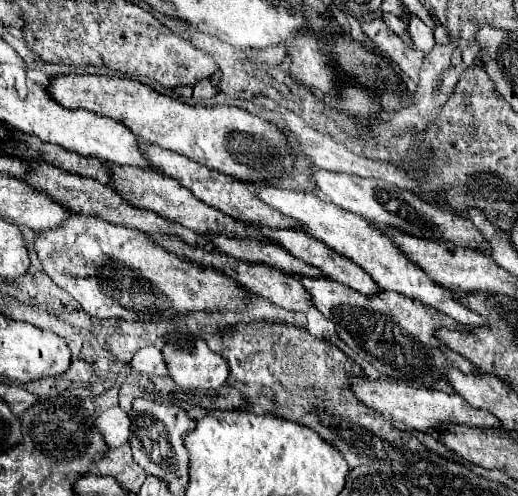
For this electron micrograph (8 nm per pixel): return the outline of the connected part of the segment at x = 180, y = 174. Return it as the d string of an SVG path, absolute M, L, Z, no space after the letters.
M143 144L141 150L147 156L147 160L157 170L161 170L165 176L177 180L181 186L191 190L193 196L199 198L201 202L207 202L209 206L215 206L217 210L221 210L223 214L227 214L231 218L237 218L239 222L249 222L249 224L265 226L265 228L299 228L299 226L295 226L295 222L283 218L283 214L279 214L277 210L271 210L271 208L267 208L267 204L259 202L259 198L255 198L255 194L241 180L235 180L235 178L231 178L227 174L221 174L217 170L209 170L207 166L201 166L201 164L189 160L187 156L179 156L175 152L169 152L169 150L153 146L153 144Z

